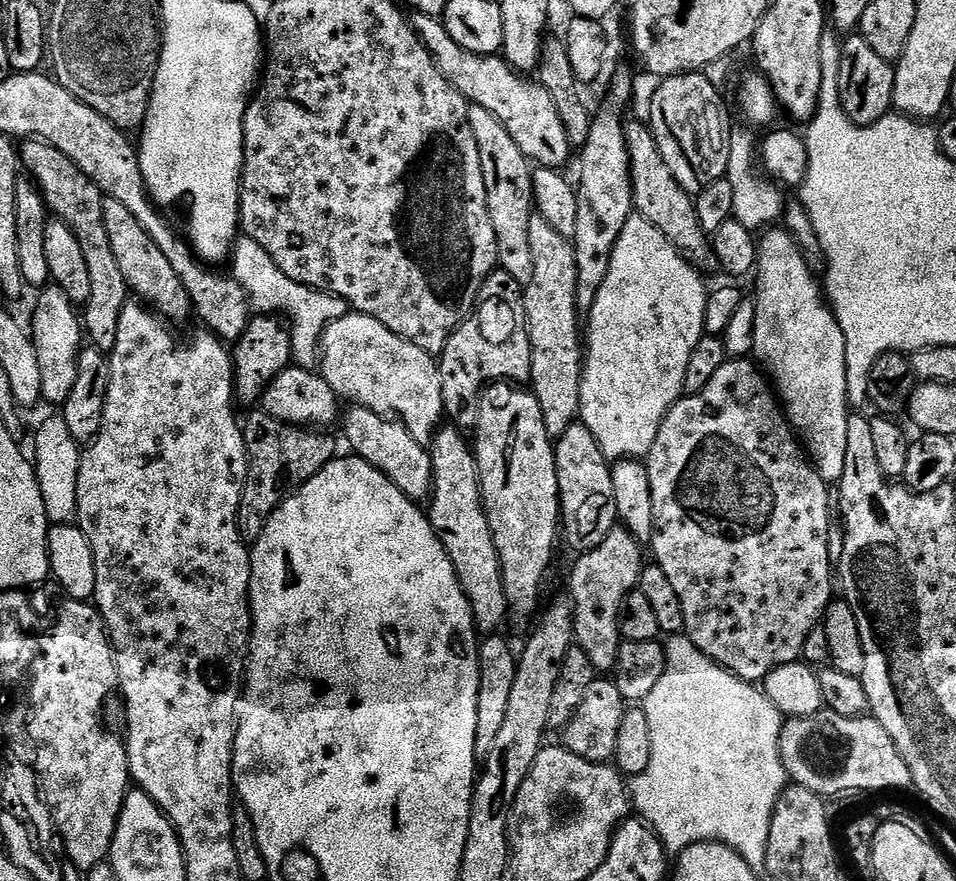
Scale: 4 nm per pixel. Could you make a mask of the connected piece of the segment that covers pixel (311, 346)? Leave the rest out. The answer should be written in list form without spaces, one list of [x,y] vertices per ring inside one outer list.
[[[249,236],[237,239],[230,257],[231,275],[240,283],[249,305],[260,314],[279,314],[286,318],[292,333],[292,359],[299,367],[309,370],[318,364],[320,335],[338,318],[348,315],[350,309],[345,300],[332,295],[331,291],[308,288],[305,284],[294,282],[274,266],[270,254],[258,246]]]

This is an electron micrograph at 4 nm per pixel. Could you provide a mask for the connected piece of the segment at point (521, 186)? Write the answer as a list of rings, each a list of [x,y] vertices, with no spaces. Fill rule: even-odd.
[[[473,104],[469,107],[468,117],[470,130],[474,130],[474,142],[478,142],[478,154],[482,158],[482,178],[486,182],[488,213],[496,235],[499,267],[515,280],[527,282],[532,273],[529,220],[534,214],[530,161],[522,150],[518,150],[518,142],[510,138],[502,122],[498,122],[490,110]]]

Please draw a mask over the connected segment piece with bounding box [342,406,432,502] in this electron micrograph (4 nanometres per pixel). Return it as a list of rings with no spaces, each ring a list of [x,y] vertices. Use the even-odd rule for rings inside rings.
[[[352,406],[347,410],[348,413],[343,413],[342,424],[344,420],[344,436],[352,447],[349,449],[361,460],[370,462],[370,466],[386,474],[386,478],[390,478],[390,482],[394,482],[394,486],[398,486],[402,494],[406,494],[411,500],[423,501],[423,496],[425,499],[432,490],[431,451],[419,444],[410,430],[406,430],[406,426],[395,418],[359,406]]]

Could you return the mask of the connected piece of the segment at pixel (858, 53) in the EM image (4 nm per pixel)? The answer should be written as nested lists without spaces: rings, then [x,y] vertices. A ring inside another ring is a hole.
[[[858,34],[849,35],[841,43],[838,56],[840,105],[844,113],[848,115],[848,121],[865,128],[889,115],[893,111],[892,95],[896,77],[895,67],[889,60],[878,58],[870,42],[866,42]]]

